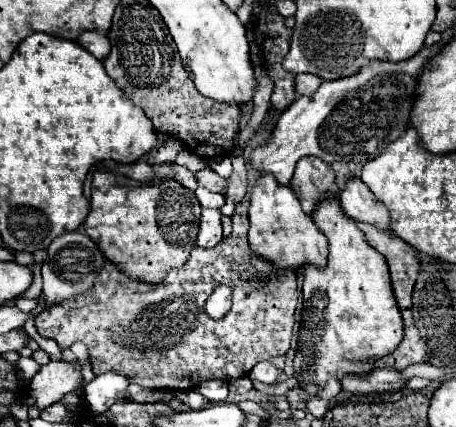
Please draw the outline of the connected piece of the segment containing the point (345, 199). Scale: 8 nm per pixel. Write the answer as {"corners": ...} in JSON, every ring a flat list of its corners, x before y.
{"corners":[[356,176,346,182,346,188,340,194,340,204,344,214,348,214,350,218,366,224,376,224,380,228,390,228,388,210,384,210,384,206,380,206,380,202,372,198,368,186]]}

